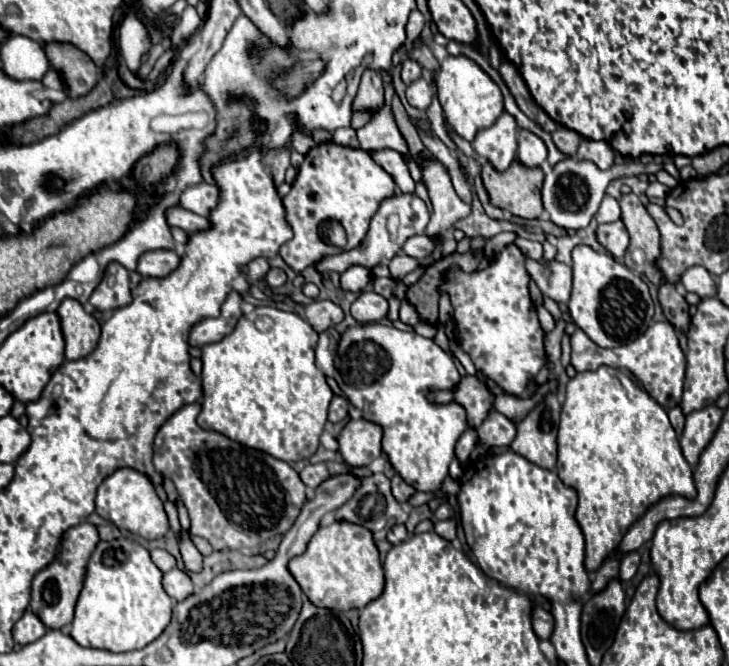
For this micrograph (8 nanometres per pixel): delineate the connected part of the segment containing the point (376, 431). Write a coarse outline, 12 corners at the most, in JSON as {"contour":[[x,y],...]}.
{"contour":[[348,421],[338,453],[350,467],[368,467],[382,453],[382,429]]}

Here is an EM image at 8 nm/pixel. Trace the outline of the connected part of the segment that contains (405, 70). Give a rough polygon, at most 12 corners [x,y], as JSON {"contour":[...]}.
{"contour":[[412,59],[402,61],[404,85],[422,75],[420,63]]}

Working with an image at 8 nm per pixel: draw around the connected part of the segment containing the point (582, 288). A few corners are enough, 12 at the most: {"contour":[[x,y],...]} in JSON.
{"contour":[[572,251],[574,323],[620,347],[652,323],[648,285],[608,253]]}

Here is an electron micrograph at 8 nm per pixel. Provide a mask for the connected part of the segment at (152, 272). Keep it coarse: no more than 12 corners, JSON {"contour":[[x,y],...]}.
{"contour":[[148,251],[138,261],[142,277],[166,277],[180,263],[174,251]]}

